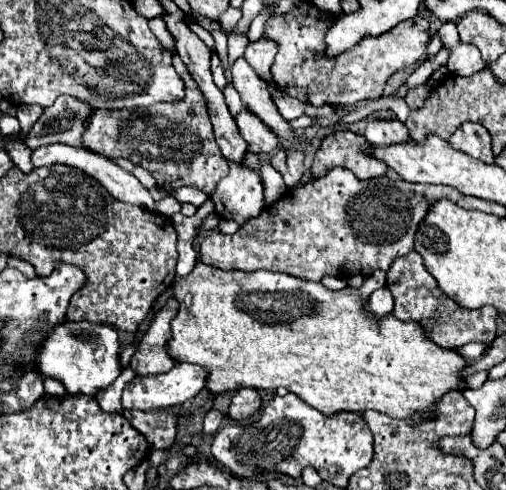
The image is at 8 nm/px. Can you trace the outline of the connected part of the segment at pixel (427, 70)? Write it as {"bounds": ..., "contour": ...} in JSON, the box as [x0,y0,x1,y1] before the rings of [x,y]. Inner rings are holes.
{"bounds":[393,47,449,97],"contour":[[[443,47],[443,49],[439,51],[439,55],[425,59],[425,61],[423,61],[423,63],[409,75],[409,79],[407,79],[395,93],[393,93],[393,97],[405,97],[405,95],[409,93],[409,89],[427,83],[427,79],[433,75],[433,71],[437,71],[441,65],[447,63],[447,57],[449,57],[449,53],[447,53],[447,49]]]}

